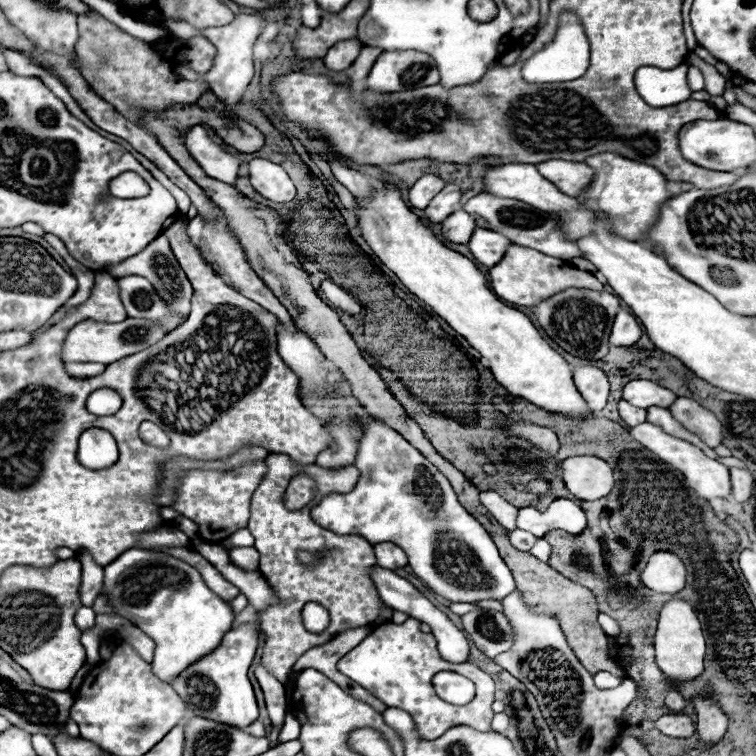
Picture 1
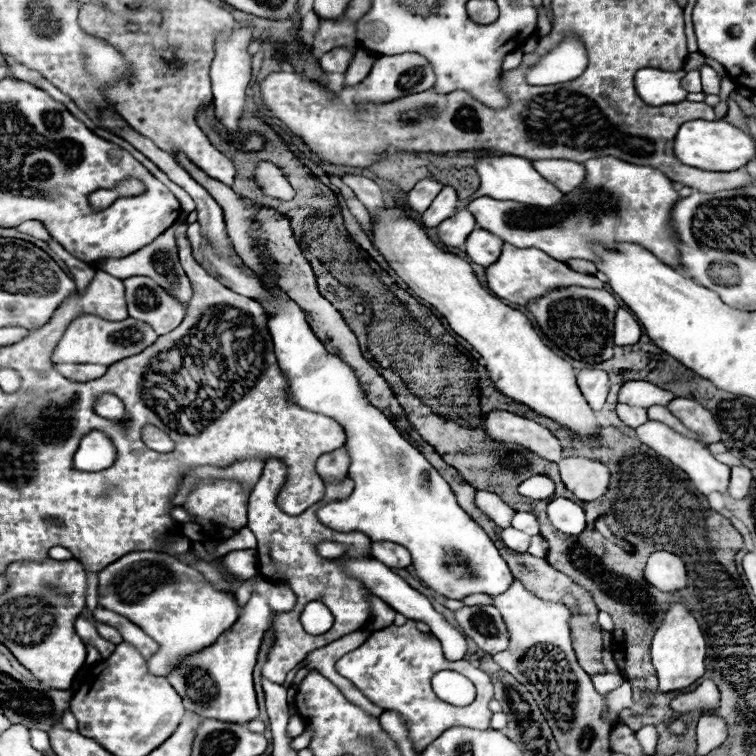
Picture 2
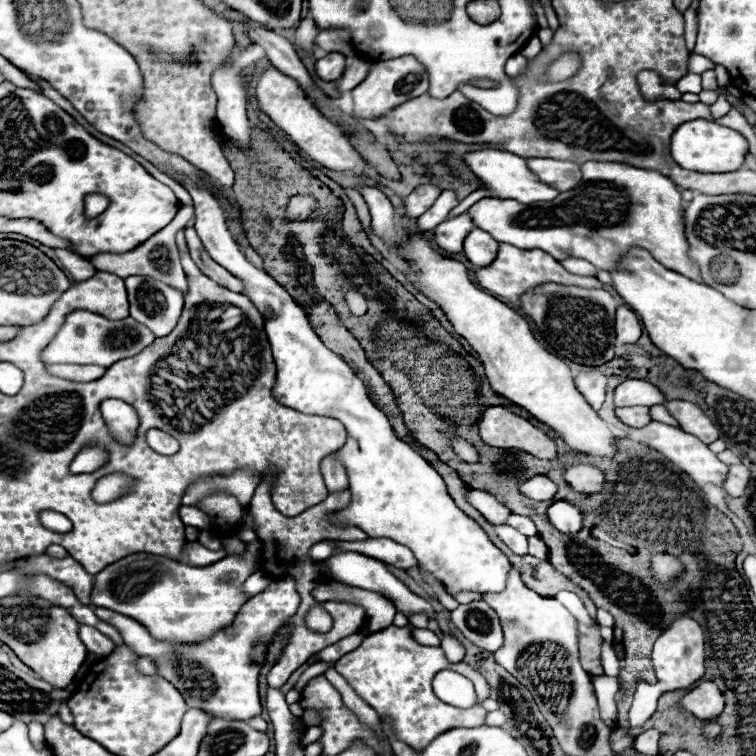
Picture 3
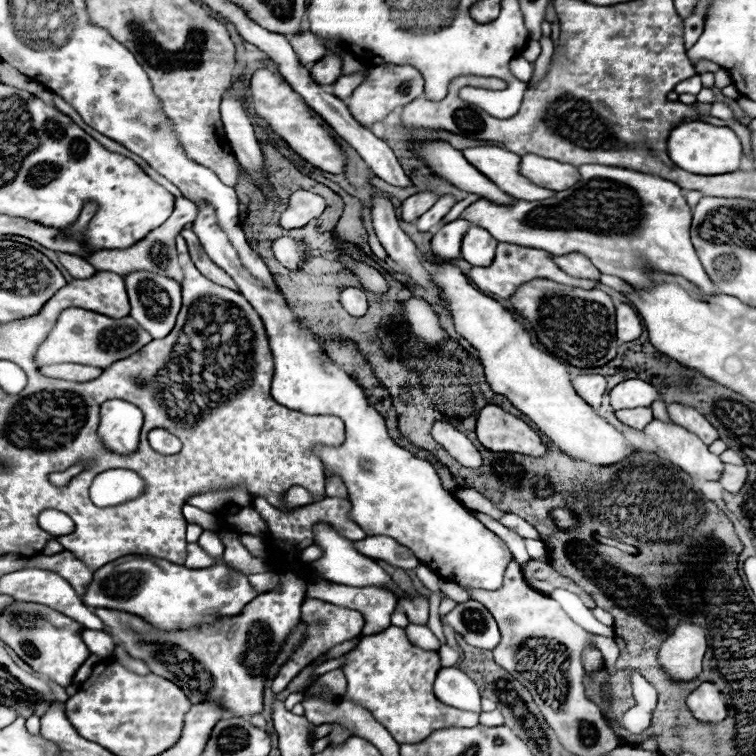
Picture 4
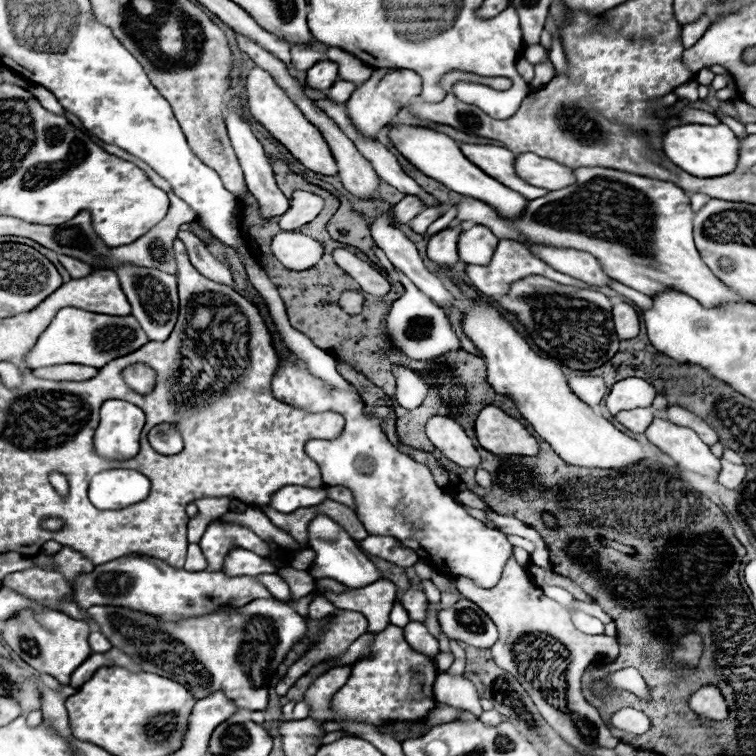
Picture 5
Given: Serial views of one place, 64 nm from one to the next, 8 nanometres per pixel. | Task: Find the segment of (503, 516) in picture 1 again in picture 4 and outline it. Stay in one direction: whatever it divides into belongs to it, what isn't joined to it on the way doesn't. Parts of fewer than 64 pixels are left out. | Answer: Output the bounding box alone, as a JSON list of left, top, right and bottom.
[458,490,504,520]

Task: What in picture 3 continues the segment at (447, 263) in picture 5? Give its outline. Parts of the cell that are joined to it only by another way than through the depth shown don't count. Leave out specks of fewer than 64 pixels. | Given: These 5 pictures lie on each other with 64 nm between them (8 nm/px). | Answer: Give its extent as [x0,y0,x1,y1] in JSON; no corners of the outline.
[436,212,474,254]

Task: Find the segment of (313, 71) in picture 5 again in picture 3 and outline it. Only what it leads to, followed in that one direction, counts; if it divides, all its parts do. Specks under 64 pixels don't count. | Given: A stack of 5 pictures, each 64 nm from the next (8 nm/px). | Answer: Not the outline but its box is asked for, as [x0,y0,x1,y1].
[316,52,346,82]

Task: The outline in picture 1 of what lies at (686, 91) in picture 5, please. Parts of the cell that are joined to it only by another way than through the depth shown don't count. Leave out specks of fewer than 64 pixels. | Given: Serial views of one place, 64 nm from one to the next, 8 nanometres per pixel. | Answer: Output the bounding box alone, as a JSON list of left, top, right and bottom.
[688,66,704,92]

